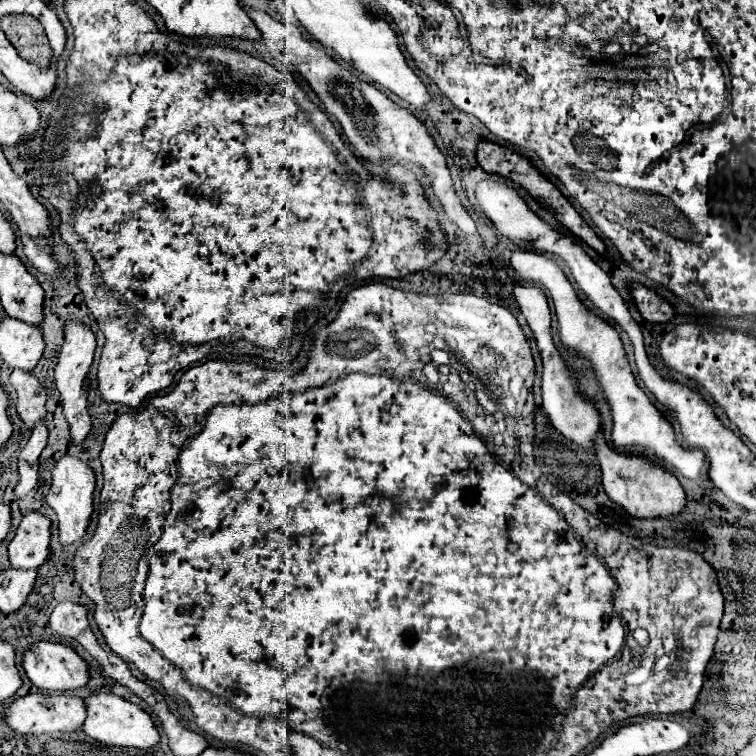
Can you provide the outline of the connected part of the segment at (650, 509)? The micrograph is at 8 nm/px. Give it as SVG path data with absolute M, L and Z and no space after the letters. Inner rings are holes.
M596 435L596 457L602 467L602 483L612 501L622 505L634 517L674 515L686 507L686 493L678 479L664 467L630 453L618 453L608 447L604 435Z

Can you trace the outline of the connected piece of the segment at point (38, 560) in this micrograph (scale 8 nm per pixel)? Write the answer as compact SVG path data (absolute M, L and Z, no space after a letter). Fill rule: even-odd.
M26 513L14 539L8 543L14 569L38 569L50 555L50 519L40 513Z

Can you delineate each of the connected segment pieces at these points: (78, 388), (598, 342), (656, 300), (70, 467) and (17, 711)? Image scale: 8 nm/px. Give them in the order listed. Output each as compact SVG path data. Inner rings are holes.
M66 321L64 325L64 343L60 349L60 355L56 359L54 367L54 383L56 389L62 395L62 405L64 405L64 417L70 423L70 437L74 443L82 443L92 429L92 421L88 415L88 391L86 391L86 375L94 359L94 349L96 349L96 335L90 331L88 325L82 321Z
M516 251L512 253L510 259L514 271L520 275L520 279L524 281L536 281L542 283L554 303L556 309L556 317L558 317L558 327L560 327L560 339L566 347L576 349L578 353L584 353L596 371L596 379L610 403L612 409L612 417L614 417L614 429L612 429L612 439L614 445L618 449L636 445L636 447L644 447L650 449L658 459L662 459L664 463L672 465L674 469L678 469L686 479L696 481L704 469L704 453L700 449L684 449L674 435L674 427L672 423L664 417L662 411L658 411L658 407L648 399L648 395L638 387L630 363L626 359L626 351L622 345L622 339L618 335L618 331L604 321L602 317L598 317L594 311L590 311L576 295L574 287L570 285L570 281L566 279L564 271L548 257L538 255L538 253L522 253Z
M634 285L632 297L634 297L634 301L646 321L666 323L676 317L674 309L658 293L654 293L652 289L646 289L644 285Z
M62 457L56 461L54 469L52 469L52 485L50 491L46 495L48 505L54 509L56 517L58 517L58 537L62 545L74 543L80 537L84 537L86 527L90 523L90 515L92 515L92 493L94 493L94 471L90 465L86 465L84 461L76 459L76 457Z
M28 693L24 697L14 699L6 711L6 725L22 735L42 735L42 733L60 733L60 731L76 731L82 727L86 719L86 707L80 697L68 695L46 695L46 693Z

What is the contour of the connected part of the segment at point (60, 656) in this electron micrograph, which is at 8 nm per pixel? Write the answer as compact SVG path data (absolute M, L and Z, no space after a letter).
M38 641L26 649L22 667L32 685L48 693L78 689L88 683L88 665L74 649L52 641Z

